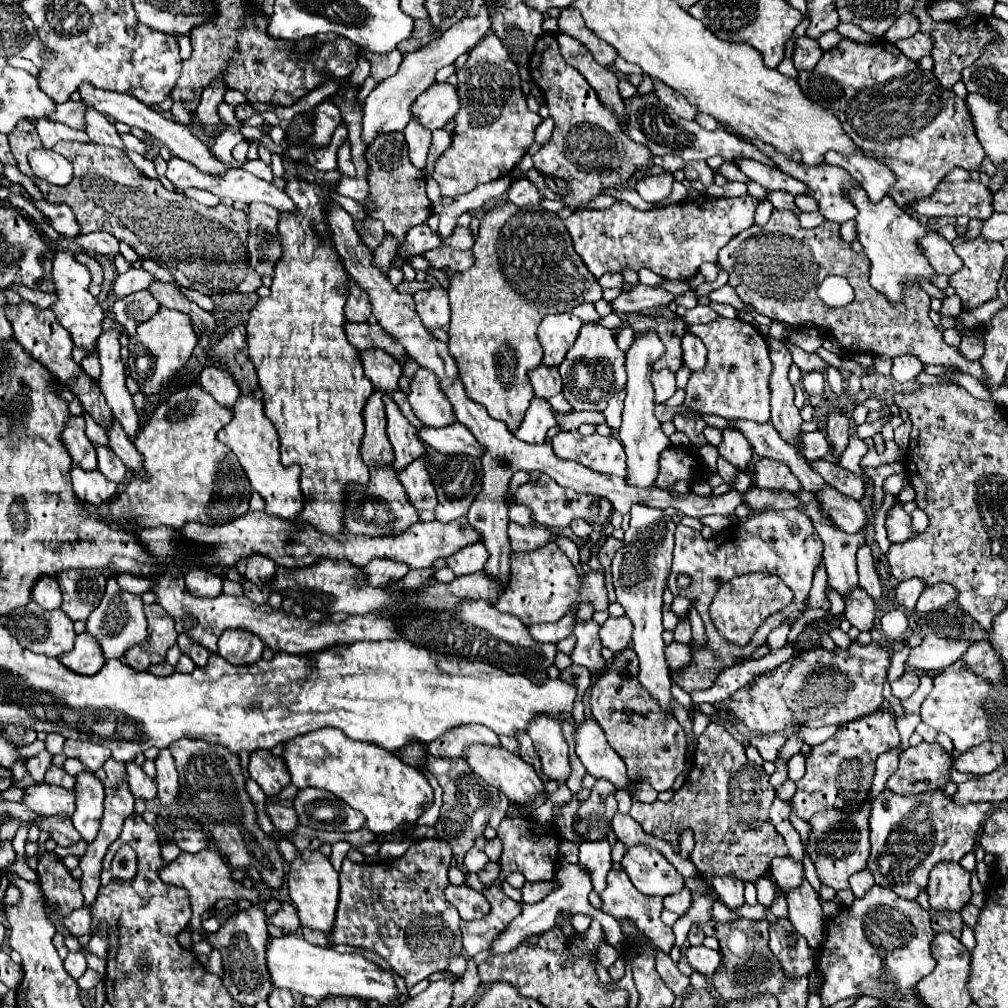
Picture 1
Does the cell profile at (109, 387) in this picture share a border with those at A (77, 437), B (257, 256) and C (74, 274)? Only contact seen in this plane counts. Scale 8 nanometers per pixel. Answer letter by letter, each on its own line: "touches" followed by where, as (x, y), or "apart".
A: apart
B: apart
C: touches (97, 339)

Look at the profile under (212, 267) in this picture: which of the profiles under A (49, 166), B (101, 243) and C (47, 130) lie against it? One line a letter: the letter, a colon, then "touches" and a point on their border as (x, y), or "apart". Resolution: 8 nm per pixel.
A: touches (45, 179)
B: touches (102, 230)
C: touches (70, 140)

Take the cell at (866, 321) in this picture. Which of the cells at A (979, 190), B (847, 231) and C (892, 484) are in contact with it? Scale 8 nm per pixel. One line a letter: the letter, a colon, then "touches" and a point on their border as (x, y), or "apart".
A: apart
B: touches (842, 237)
C: apart

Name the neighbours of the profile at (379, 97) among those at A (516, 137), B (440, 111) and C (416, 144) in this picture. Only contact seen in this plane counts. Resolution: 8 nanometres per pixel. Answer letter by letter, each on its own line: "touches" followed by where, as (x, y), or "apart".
A: touches (478, 42)
B: touches (418, 96)
C: touches (407, 123)

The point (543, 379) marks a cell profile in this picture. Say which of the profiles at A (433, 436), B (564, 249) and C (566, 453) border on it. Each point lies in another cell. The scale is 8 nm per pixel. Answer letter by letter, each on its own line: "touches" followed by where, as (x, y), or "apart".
A: apart
B: touches (529, 379)
C: apart

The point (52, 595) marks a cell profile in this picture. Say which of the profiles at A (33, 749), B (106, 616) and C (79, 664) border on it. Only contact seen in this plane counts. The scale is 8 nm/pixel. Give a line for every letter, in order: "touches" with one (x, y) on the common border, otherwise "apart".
A: apart
B: apart
C: apart

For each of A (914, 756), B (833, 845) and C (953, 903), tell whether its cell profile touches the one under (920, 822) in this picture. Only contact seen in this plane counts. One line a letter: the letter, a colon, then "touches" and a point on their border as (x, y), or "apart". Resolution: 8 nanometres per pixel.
A: touches (912, 794)
B: touches (869, 835)
C: touches (934, 866)

